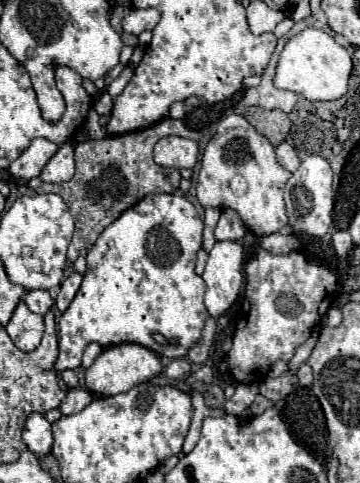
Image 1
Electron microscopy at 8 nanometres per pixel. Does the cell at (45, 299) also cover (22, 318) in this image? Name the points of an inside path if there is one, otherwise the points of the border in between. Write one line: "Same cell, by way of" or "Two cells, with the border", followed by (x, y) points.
Two cells, with the border (22, 300), (25, 302), (25, 305), (27, 305), (27, 307), (31, 311), (33, 311), (33, 313), (38, 313), (39, 315), (44, 316)

